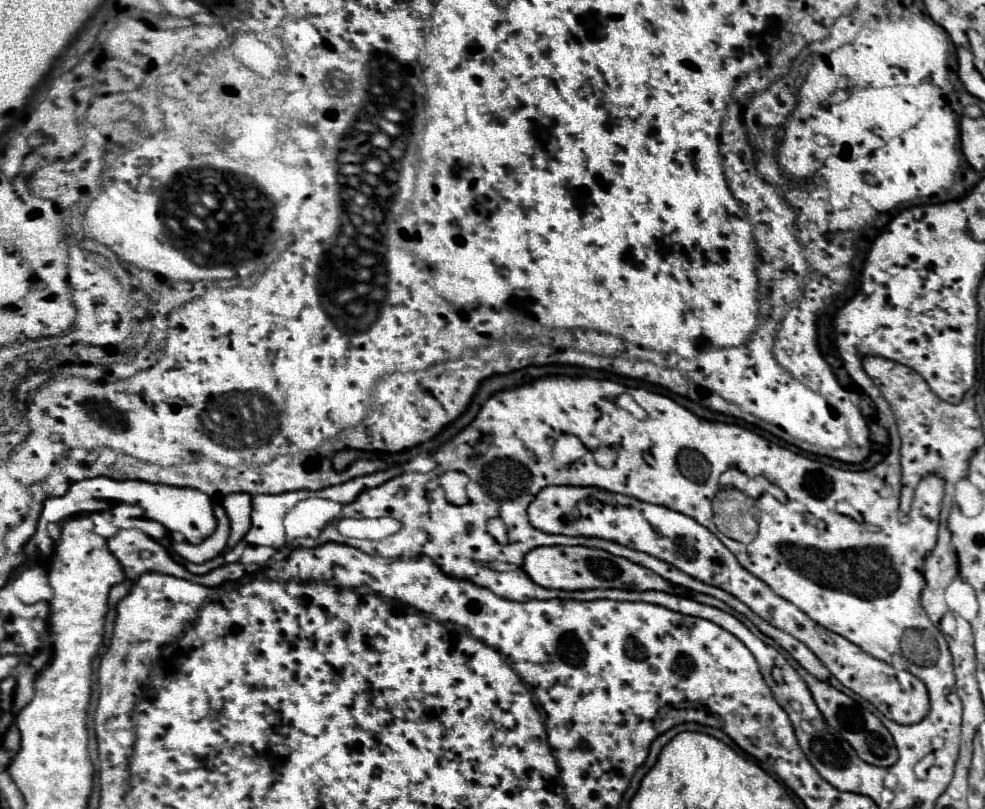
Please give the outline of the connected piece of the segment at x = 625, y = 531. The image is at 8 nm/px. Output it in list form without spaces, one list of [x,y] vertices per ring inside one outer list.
[[[546,486],[528,506],[528,518],[534,528],[548,534],[596,536],[646,552],[694,576],[696,580],[734,594],[768,624],[804,642],[846,688],[868,700],[886,718],[898,724],[918,724],[930,712],[928,690],[920,678],[916,678],[908,670],[894,670],[890,664],[876,660],[874,656],[862,652],[856,644],[810,620],[800,608],[774,594],[766,582],[740,566],[736,556],[708,528],[682,512],[670,510],[660,504],[642,502],[632,496],[606,492],[596,486]]]

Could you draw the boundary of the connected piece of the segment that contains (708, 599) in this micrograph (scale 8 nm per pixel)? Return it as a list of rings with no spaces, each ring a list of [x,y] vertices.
[[[540,546],[540,548],[534,548],[532,552],[526,554],[524,558],[524,570],[526,574],[540,586],[544,588],[560,588],[560,590],[590,590],[590,588],[622,588],[622,590],[662,590],[662,592],[670,592],[670,594],[676,594],[676,596],[690,596],[694,598],[696,602],[702,602],[702,604],[710,604],[714,608],[720,608],[732,616],[736,616],[744,626],[750,628],[750,632],[754,632],[760,640],[764,642],[772,642],[768,636],[764,636],[750,620],[746,620],[742,614],[738,614],[734,608],[730,608],[728,604],[724,604],[722,600],[716,600],[708,594],[700,594],[700,592],[694,592],[694,590],[686,590],[686,588],[680,588],[672,582],[666,582],[662,576],[654,574],[652,570],[644,568],[644,566],[638,566],[622,556],[614,556],[606,550],[600,550],[600,548],[586,548],[586,546]]]

